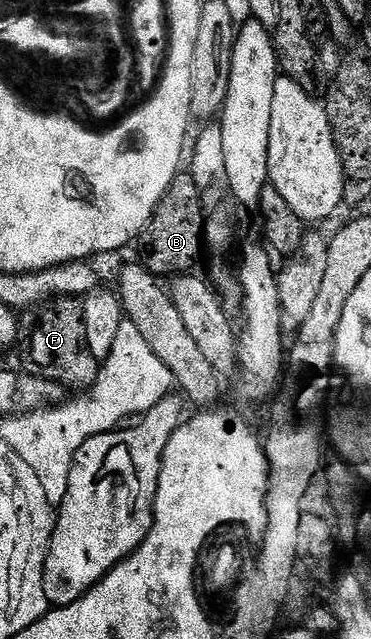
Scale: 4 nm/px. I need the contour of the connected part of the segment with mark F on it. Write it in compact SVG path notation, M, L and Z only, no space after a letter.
M81 298L59 299L23 314L20 319L20 348L25 374L58 383L63 389L82 393L98 380L100 361L88 349L88 329L84 329Z

